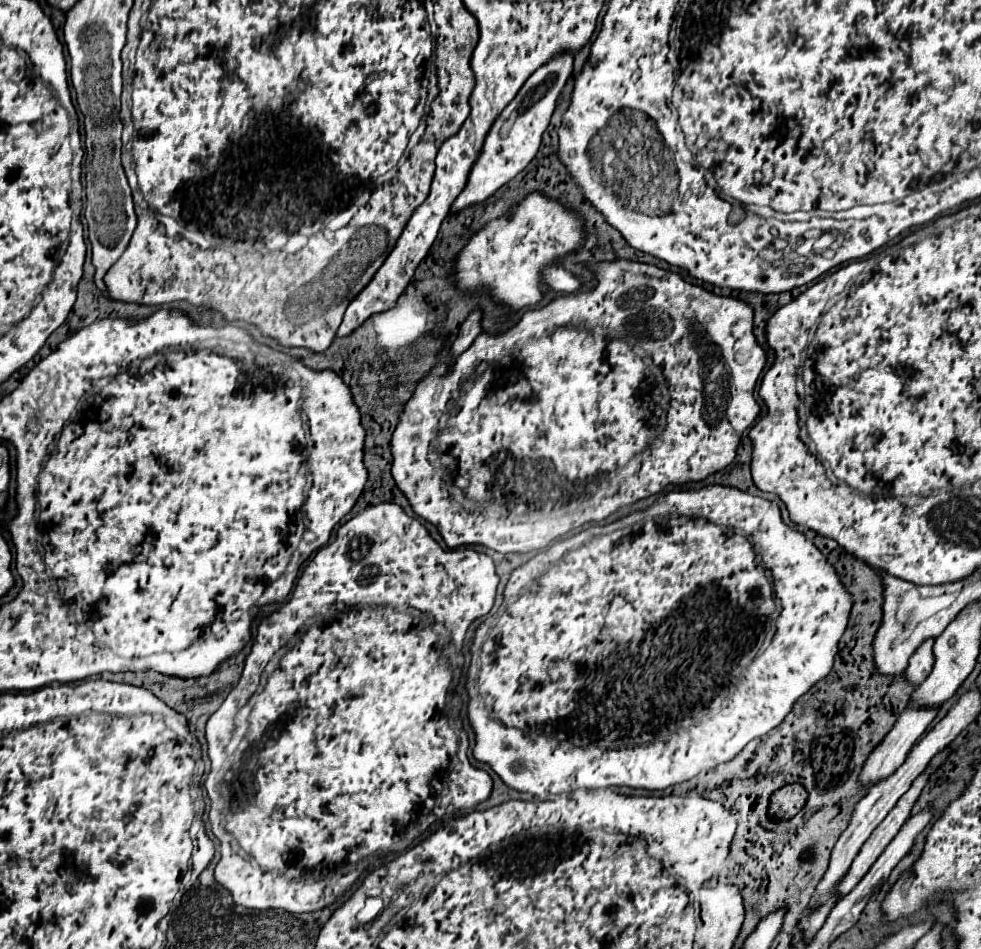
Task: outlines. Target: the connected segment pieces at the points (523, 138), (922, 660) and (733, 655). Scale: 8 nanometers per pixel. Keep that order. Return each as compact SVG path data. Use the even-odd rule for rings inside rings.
M564 54L562 58L554 58L550 66L542 66L542 70L536 70L528 80L526 86L516 94L514 102L506 106L506 110L498 116L498 122L490 128L490 134L486 136L486 146L482 146L482 158L478 158L478 166L470 172L470 182L466 184L466 190L458 196L458 202L454 202L454 210L462 210L470 204L484 202L490 198L500 186L510 182L518 172L522 172L530 160L536 156L542 134L550 124L550 116L556 108L556 100L566 84L566 80L572 74L572 58Z
M928 638L922 642L922 646L914 652L914 656L910 658L910 664L906 668L906 678L918 686L920 682L926 680L926 676L930 674L932 666L934 666L934 652L932 652L932 646L934 646L934 638Z
M710 484L710 486L704 486L704 488L698 488L698 490L680 490L680 492L676 492L676 490L672 490L672 492L666 492L666 494L662 494L662 496L658 496L658 500L656 500L656 502L654 502L654 504L652 504L652 506L650 506L650 508L646 508L646 510L638 510L638 512L632 512L632 514L628 514L628 516L624 516L624 518L620 518L620 520L614 520L614 522L610 522L610 524L604 524L604 526L588 526L588 528L584 528L584 530L580 530L580 532L576 532L576 534L574 534L574 536L568 536L568 538L560 538L560 540L556 540L556 542L554 542L554 544L552 544L552 546L548 546L548 548L546 548L546 550L542 550L542 552L538 552L538 554L536 554L536 556L534 556L534 558L530 558L530 560L528 560L528 562L526 562L526 564L522 564L522 566L518 566L518 568L516 568L516 570L514 570L514 572L512 572L512 576L510 576L510 580L508 580L508 586L506 586L506 590L504 590L504 602L510 602L510 604L506 604L506 608L502 608L502 606L500 606L500 610L502 610L502 614L500 614L500 616L498 616L498 618L496 618L496 626L492 626L492 628L490 628L490 634L488 634L488 633L489 633L489 629L488 629L488 631L487 631L487 632L486 632L486 633L485 633L485 632L484 632L484 633L483 633L483 626L484 626L484 625L483 625L483 624L484 624L484 623L482 623L482 624L480 624L480 625L479 625L479 626L478 626L478 628L477 628L477 629L476 629L476 631L475 631L475 637L474 637L474 639L473 639L473 642L472 642L472 645L471 645L471 648L470 648L470 652L471 652L471 663L470 663L470 666L469 666L469 668L468 668L468 670L467 670L467 673L466 673L466 674L467 674L467 675L466 675L466 683L465 683L465 688L466 688L466 690L467 690L467 693L468 693L468 696L469 696L469 705L468 705L468 708L467 708L467 712L468 712L468 720L470 720L470 726L472 726L472 730L474 730L474 734L476 734L476 746L474 746L474 758L476 758L476 760L478 760L478 762L482 762L482 764L488 764L488 766L490 766L490 768L492 768L492 770L494 770L494 772L496 772L496 774L498 774L498 776L500 776L500 778L502 778L502 782L504 782L504 784L506 784L506 780L510 780L510 788L514 788L514 790L518 790L518 792L530 792L530 794L534 794L534 796L540 796L540 798L556 798L556 796L558 796L558 794L568 794L568 792L574 792L574 790L596 790L596 788L608 788L608 786L630 786L630 788L646 788L646 790L664 790L664 788L670 788L670 786L674 786L674 784L682 784L682 782L686 782L686 780L692 780L692 778L696 778L696 776L698 776L698 774L702 774L702 772L708 772L708 770L712 770L712 768L716 768L716 766L718 766L718 764L724 764L724 762L730 762L730 760L734 760L734 758L736 758L736 756L738 756L738 754L740 754L740 752L742 752L742 750L744 750L744 746L746 746L746 744L748 744L748 742L750 742L750 740L754 740L754 738L760 738L760 736L764 736L764 734L768 734L768 732L770 732L770 730L774 730L774 728L776 728L776 726L780 726L780 724L782 724L782 722L784 722L784 718L786 718L786 716L788 716L788 714L790 714L790 712L792 712L792 708L794 708L794 704L796 704L796 700L798 700L798 698L800 698L800 696L804 696L804 694L806 694L806 692L808 692L808 690L810 690L810 688L812 688L812 686L814 686L814 684L816 684L816 682L820 682L820 680L824 680L824 678L826 678L826 676L828 676L828 674L830 674L830 672L832 672L832 668L834 668L834 658L836 658L836 654L838 654L838 642L840 642L840 638L842 638L842 634L844 634L844 630L846 630L846 626L848 626L848 620L850 620L850 610L852 610L852 606L854 606L854 598L852 598L852 594L850 594L850 590L848 590L848 588L846 588L846 586L844 586L844 584L842 584L842 580L840 580L840 576L838 576L838 572L836 572L836 570L834 570L834 566L832 566L832 564L830 564L830 562L828 562L828 560L826 560L826 556L824 556L824 554L822 554L822 552L820 552L820 550L818 550L818 548L816 548L816 546L814 546L814 544L812 544L812 542L810 542L810 540L808 540L808 538L806 538L806 536L804 536L804 534L800 534L800 532L798 532L798 530L792 530L792 528L788 528L788 526L786 526L786 524L784 524L784 522L782 522L782 520L780 520L780 508L778 508L778 504L776 504L776 502L772 502L772 500L768 500L768 498L760 498L760 496L752 496L752 494L748 494L748 492L742 492L742 490L738 490L738 488L732 488L732 486L722 486L722 484ZM558 554L564 554L564 556L562 556L562 562L558 562L558 560L556 560L556 558L558 558ZM764 566L766 566L766 568L770 568L770 570L772 570L772 576L774 576L774 590L772 590L772 582L770 582L770 580L768 580L768 576L766 576L766 568L764 568ZM774 592L776 592L776 598L778 598L778 600L780 600L780 606L782 606L782 612L780 612L780 616L778 616L778 612L776 612L776 602L774 602ZM772 628L776 628L776 630L778 630L778 632L776 632L776 634L774 634L774 638L772 638ZM768 638L772 638L772 642L770 642L770 646L768 646L768 648L766 648L766 650L764 650L764 652L762 652L762 654L760 654L760 656L758 656L758 652L760 652L760 650L762 650L762 646L764 646L764 642L768 642ZM477 676L478 676L478 682L480 682L480 696L482 696L482 698L480 698L480 696L478 696L478 688L475 688L475 683L474 683L474 681L475 681L475 679L476 679L476 678L477 678ZM548 726L550 726L550 728L554 728L554 730L552 730L552 734L554 734L554 736L556 736L556 738L558 738L558 742L568 742L568 744L570 744L570 746L572 746L572 748L578 748L578 746L594 746L594 750L560 750L560 748L558 748L558 744L552 744L552 740L550 740L550 738L544 738L544 736L538 736L538 738L534 738L534 736L532 736L532 734L526 734L526 732L520 732L520 730L524 730L524 728L528 728L528 730L540 730L540 732L542 732L542 730L546 730L546 728L548 728ZM610 732L618 732L618 738L624 738L624 748L626 748L626 750L602 750L602 748L598 748L598 746L600 746L600 742L602 742L602 740L604 740L604 738L606 738L606 736L608 736L608 734L610 734Z

